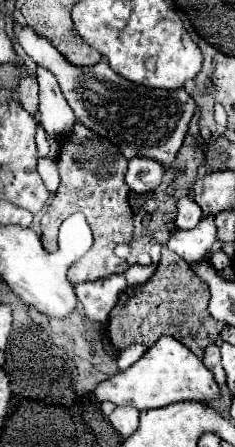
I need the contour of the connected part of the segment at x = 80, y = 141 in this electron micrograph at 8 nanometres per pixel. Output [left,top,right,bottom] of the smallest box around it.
[41,123,135,285]

